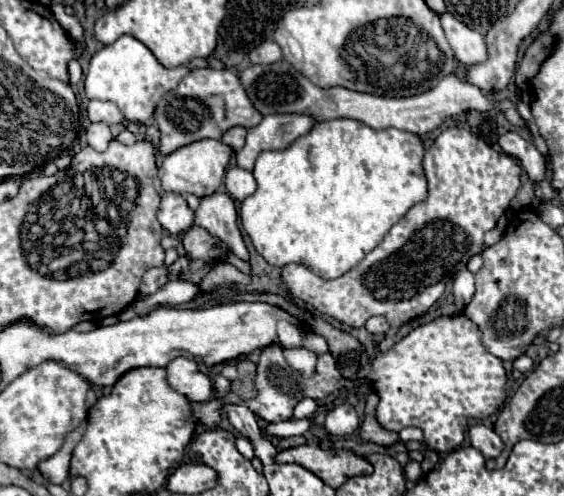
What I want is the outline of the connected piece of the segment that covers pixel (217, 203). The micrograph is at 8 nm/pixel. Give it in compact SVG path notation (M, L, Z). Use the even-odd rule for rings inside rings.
M213 193L201 197L201 205L195 211L195 225L209 231L219 243L227 245L235 257L249 261L249 253L237 227L237 211L229 195Z

